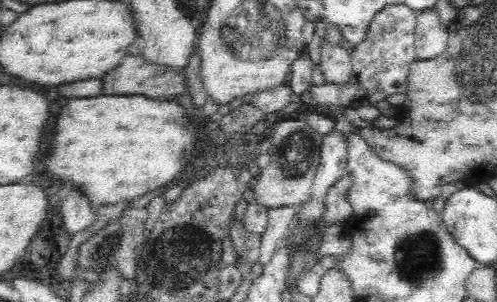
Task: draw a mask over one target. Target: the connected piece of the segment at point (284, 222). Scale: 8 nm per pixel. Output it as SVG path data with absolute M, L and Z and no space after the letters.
M296 207L269 208L265 232L261 234L258 261L264 267L276 248L284 241L293 221Z

